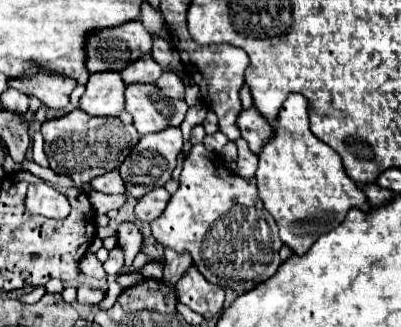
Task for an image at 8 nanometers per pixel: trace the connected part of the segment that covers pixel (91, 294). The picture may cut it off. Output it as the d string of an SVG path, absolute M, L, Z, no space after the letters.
M81 284L81 286L79 286L77 302L81 302L81 304L99 304L103 298L105 298L105 292L95 290L95 288L87 286L87 284Z

